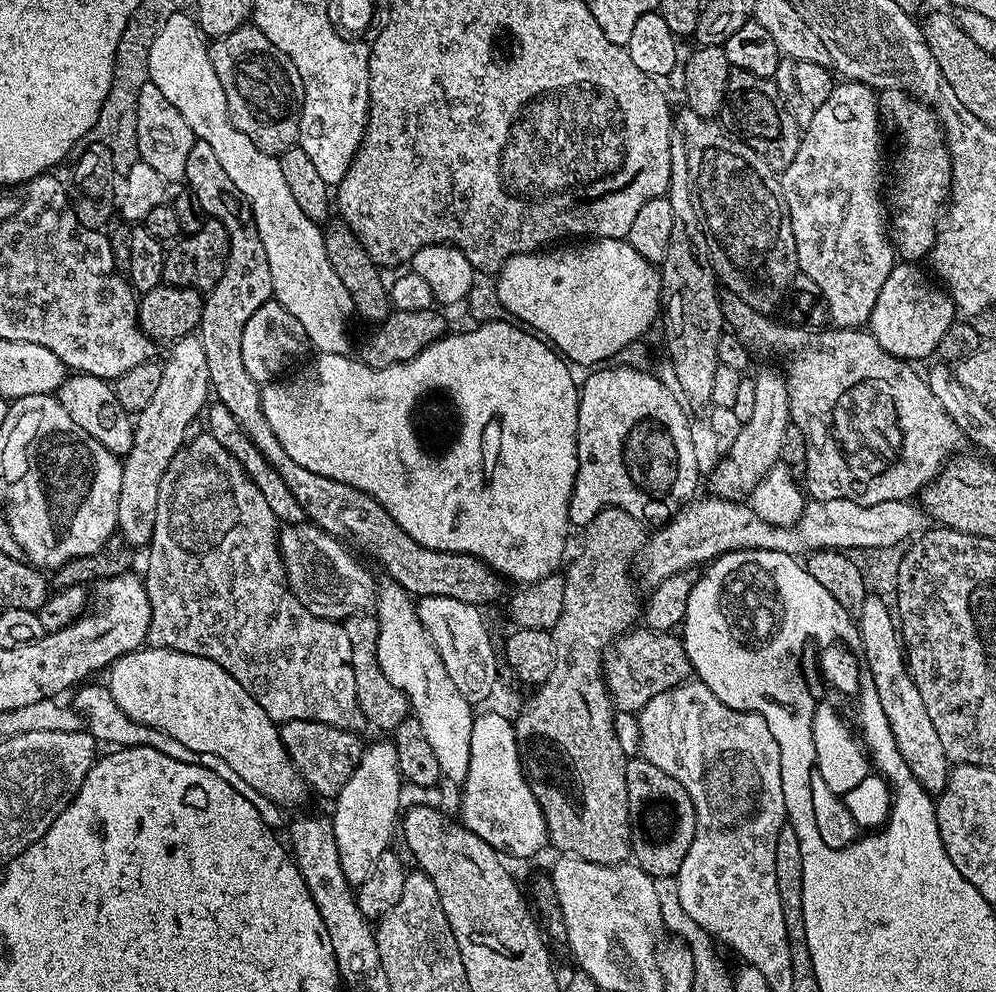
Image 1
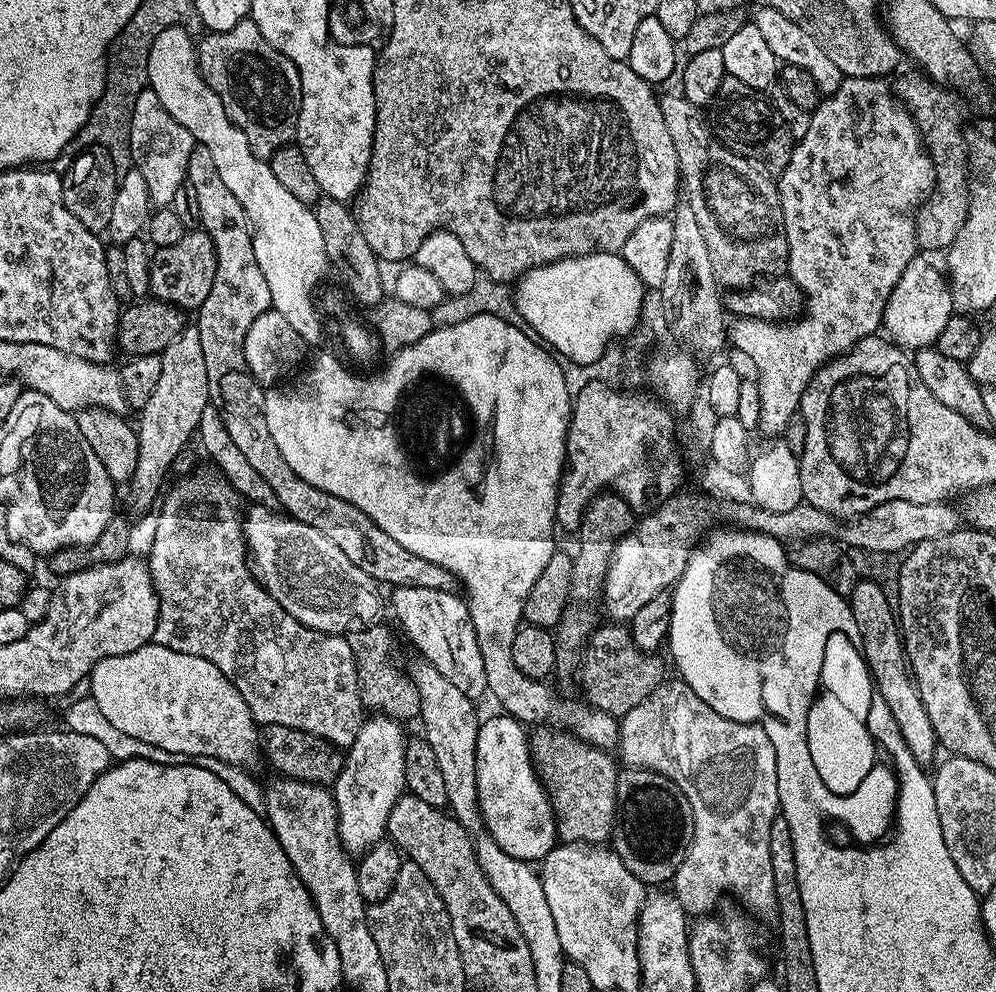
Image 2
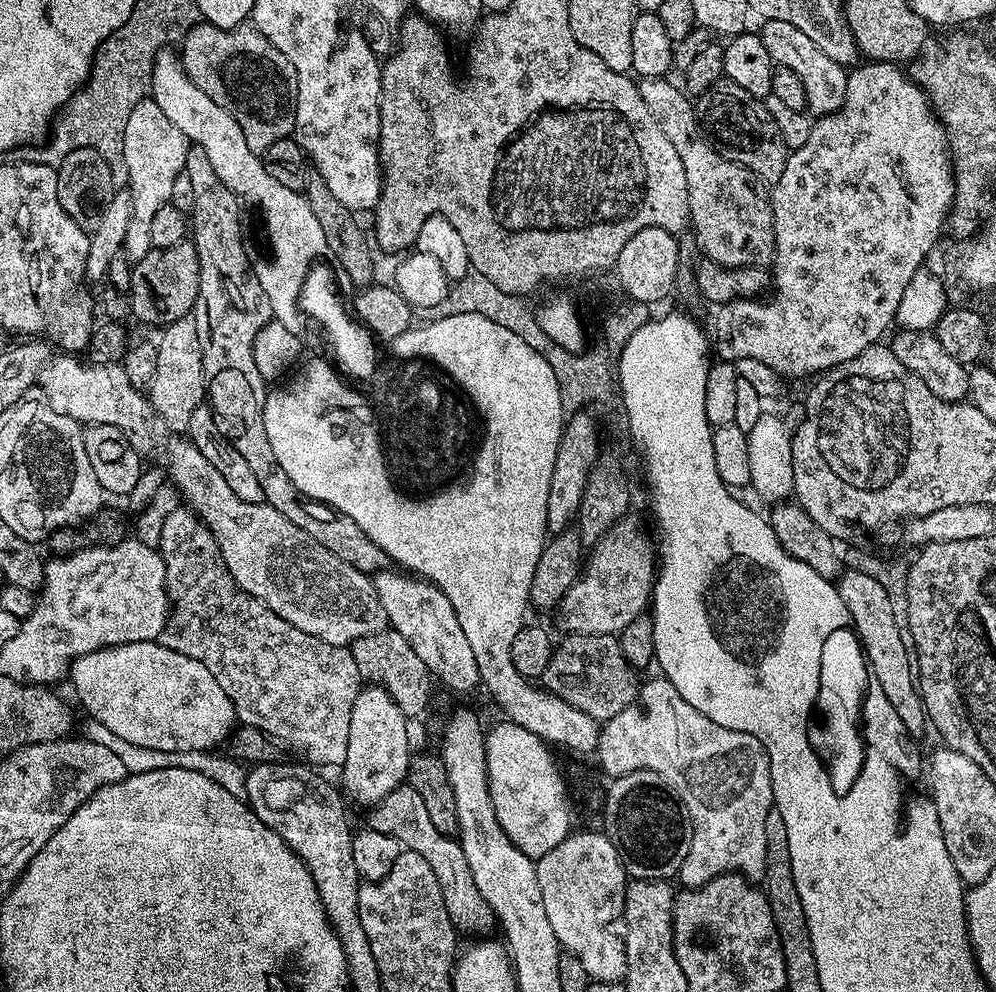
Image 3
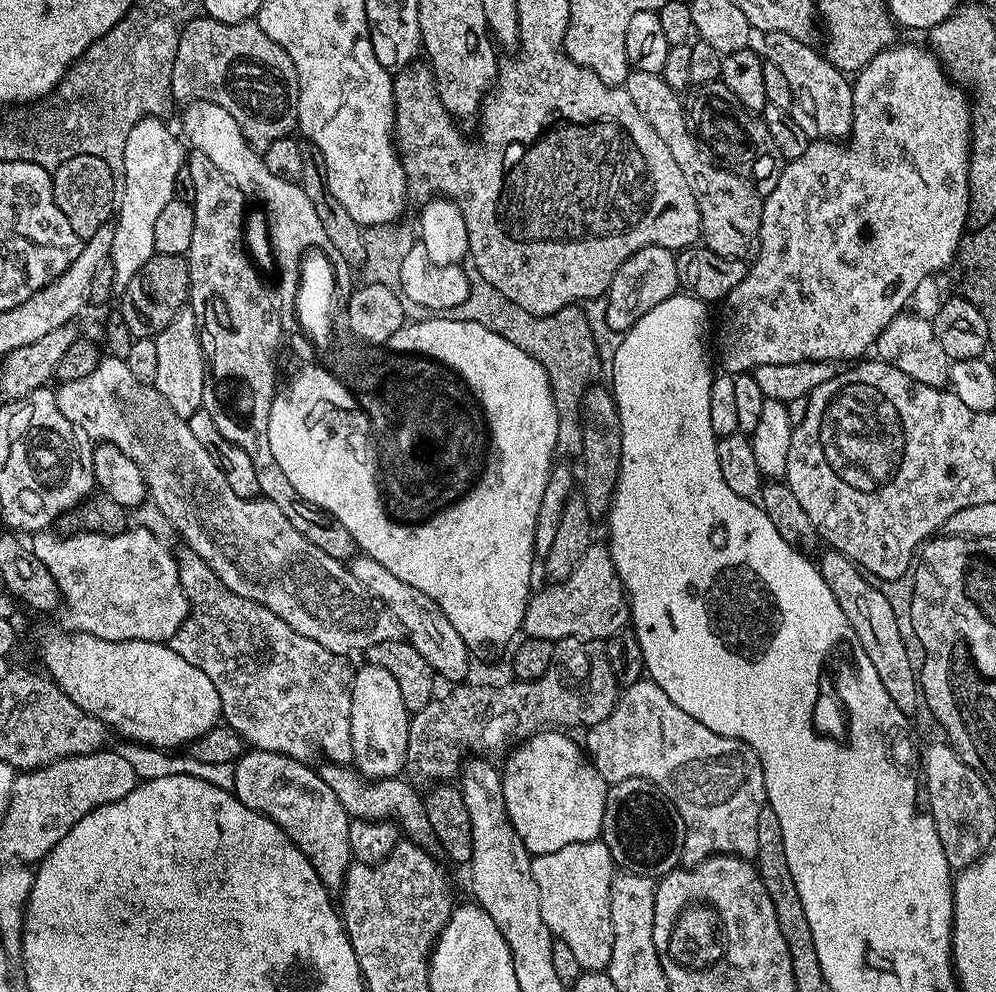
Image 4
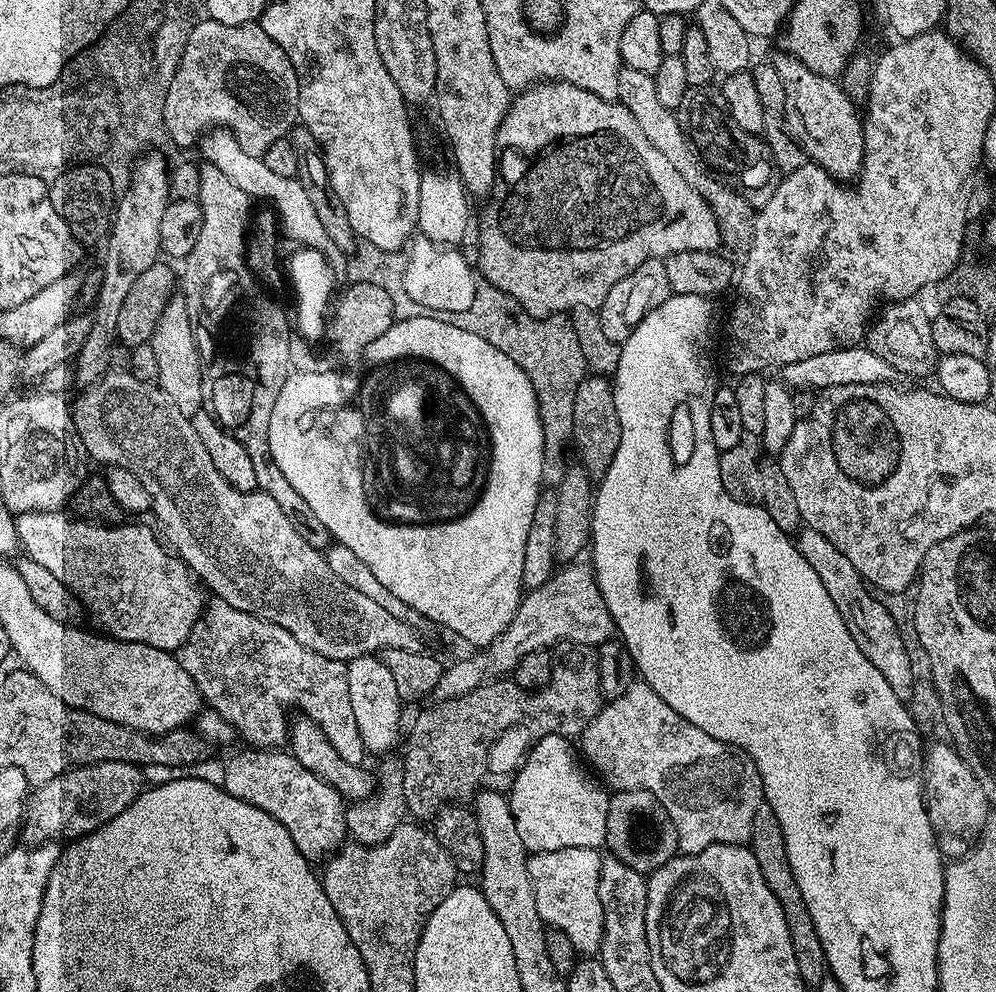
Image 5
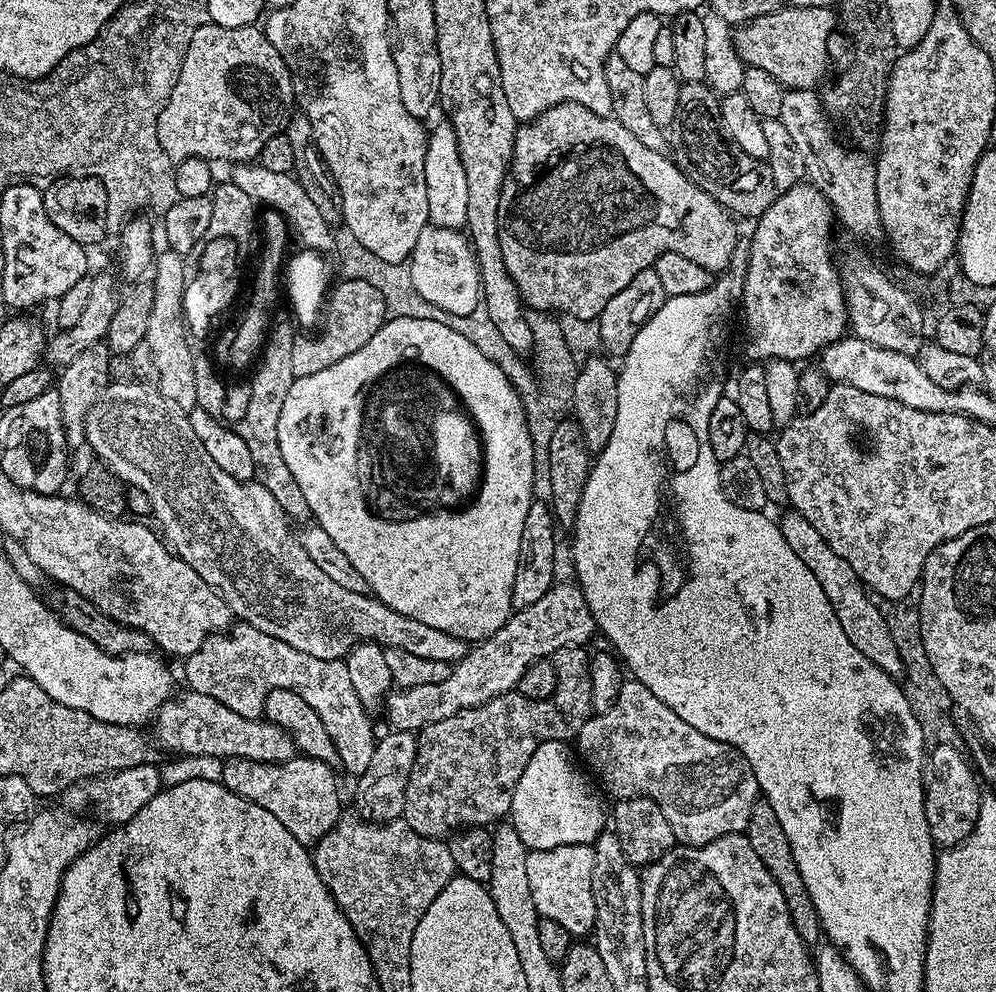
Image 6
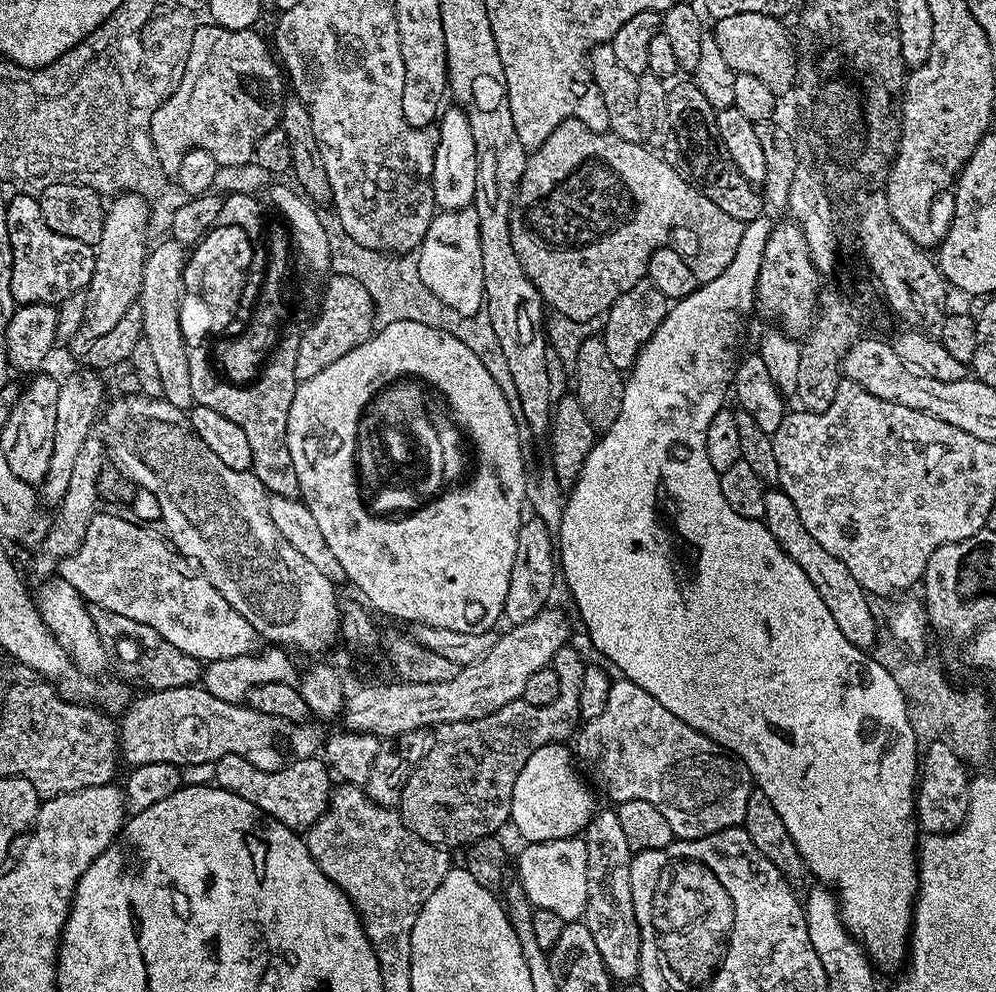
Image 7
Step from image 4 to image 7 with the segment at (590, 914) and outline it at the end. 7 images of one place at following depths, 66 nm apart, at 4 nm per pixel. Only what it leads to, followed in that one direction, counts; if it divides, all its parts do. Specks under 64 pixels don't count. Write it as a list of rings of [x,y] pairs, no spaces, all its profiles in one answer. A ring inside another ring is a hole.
[[[579,835],[566,838],[558,838],[554,841],[538,841],[536,843],[525,843],[524,849],[520,852],[520,857],[515,857],[514,872],[518,877],[518,883],[524,889],[524,897],[528,899],[529,904],[533,908],[541,908],[542,910],[551,910],[552,913],[558,914],[558,918],[562,918],[566,922],[583,921],[584,911],[587,904],[587,856],[586,842]]]

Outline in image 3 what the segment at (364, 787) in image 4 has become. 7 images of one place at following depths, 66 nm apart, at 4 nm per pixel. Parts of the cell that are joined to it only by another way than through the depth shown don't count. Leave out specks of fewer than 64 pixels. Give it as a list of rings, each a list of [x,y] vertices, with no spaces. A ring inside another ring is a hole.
[[[406,782],[401,784],[373,805],[367,814],[367,827],[390,834],[407,851],[422,854],[422,858],[430,862],[434,878],[438,878],[438,886],[442,890],[442,902],[446,902],[446,910],[457,933],[473,932],[473,937],[480,938],[497,927],[496,915],[490,910],[486,898],[478,892],[478,886],[474,886],[474,874],[470,874],[470,866],[466,866],[466,854],[462,854],[459,839],[442,834],[434,827],[423,799],[413,787]]]

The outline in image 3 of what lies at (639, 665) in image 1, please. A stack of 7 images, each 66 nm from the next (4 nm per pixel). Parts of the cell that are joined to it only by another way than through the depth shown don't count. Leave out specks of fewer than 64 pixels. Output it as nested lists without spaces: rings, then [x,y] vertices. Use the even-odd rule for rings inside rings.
[[[594,634],[593,636],[569,635],[555,645],[550,666],[538,678],[549,692],[556,693],[570,706],[590,714],[598,722],[612,720],[614,714],[622,714],[626,706],[636,701],[638,691],[637,669],[631,668],[622,658],[622,646],[616,636]]]

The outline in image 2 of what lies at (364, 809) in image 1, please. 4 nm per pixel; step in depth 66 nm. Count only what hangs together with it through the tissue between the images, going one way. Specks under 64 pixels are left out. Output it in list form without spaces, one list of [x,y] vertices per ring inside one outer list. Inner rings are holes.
[[[371,715],[359,728],[358,736],[346,750],[344,764],[338,778],[332,785],[335,806],[338,810],[339,837],[343,848],[354,858],[379,843],[387,833],[390,811],[394,804],[405,793],[405,746],[407,737],[402,730],[403,725],[388,716]]]

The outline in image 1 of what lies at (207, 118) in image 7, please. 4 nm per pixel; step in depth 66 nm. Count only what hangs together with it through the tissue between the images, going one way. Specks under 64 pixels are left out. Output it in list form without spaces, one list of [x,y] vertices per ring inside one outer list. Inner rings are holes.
[[[255,26],[234,30],[228,36],[213,39],[208,45],[210,62],[226,94],[228,116],[233,126],[263,152],[281,154],[300,139],[300,107],[304,104],[304,87],[294,62],[266,38]]]

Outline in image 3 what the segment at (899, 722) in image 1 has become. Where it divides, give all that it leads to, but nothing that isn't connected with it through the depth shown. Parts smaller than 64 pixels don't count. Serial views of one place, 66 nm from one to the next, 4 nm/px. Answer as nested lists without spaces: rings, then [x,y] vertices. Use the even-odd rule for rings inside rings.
[[[845,571],[839,577],[838,587],[842,602],[850,606],[852,627],[856,630],[856,637],[860,639],[860,647],[868,660],[872,679],[878,682],[878,686],[882,686],[882,694],[886,694],[886,702],[894,706],[898,718],[902,718],[902,726],[906,726],[908,733],[922,733],[926,727],[924,699],[920,696],[918,680],[914,675],[914,660],[910,655],[901,621],[894,618],[896,605],[892,604],[882,583],[868,574]]]

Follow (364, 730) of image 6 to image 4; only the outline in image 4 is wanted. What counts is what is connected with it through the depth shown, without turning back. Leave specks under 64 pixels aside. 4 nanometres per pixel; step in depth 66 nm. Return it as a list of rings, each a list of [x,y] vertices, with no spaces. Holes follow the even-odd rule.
[[[184,550],[184,553],[179,553],[176,565],[178,566],[178,578],[182,582],[182,590],[188,599],[188,616],[182,622],[180,629],[172,636],[170,647],[178,654],[182,654],[182,658],[186,658],[186,662],[190,662],[190,666],[198,666],[198,670],[202,670],[206,674],[206,678],[210,678],[210,682],[214,682],[214,690],[218,690],[220,699],[223,723],[243,737],[247,745],[262,752],[280,752],[284,756],[293,756],[296,760],[307,761],[308,755],[312,752],[312,744],[317,744],[325,761],[351,765],[353,761],[350,744],[350,708],[353,665],[348,665],[349,661],[345,657],[336,656],[330,650],[326,650],[326,646],[318,646],[318,642],[314,642],[314,638],[306,638],[302,634],[298,634],[298,630],[286,626],[286,622],[282,622],[282,618],[278,618],[278,614],[266,610],[266,606],[262,606],[258,602],[250,602],[246,598],[234,594],[212,573],[208,563],[197,552]]]

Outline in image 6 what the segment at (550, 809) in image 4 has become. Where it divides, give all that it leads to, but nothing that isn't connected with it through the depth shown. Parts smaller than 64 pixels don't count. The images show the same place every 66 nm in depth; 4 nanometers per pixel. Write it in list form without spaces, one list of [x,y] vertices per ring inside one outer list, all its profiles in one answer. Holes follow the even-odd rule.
[[[562,740],[544,742],[531,755],[515,787],[510,823],[529,851],[564,845],[593,845],[605,831],[608,810],[606,804],[604,808],[603,795],[590,784],[586,772],[577,770],[570,748],[571,745]]]

